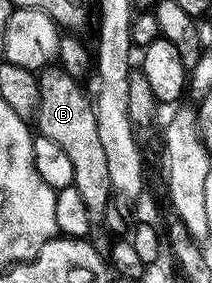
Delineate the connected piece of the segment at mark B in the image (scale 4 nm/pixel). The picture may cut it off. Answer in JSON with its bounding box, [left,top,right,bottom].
[37,66,113,222]

